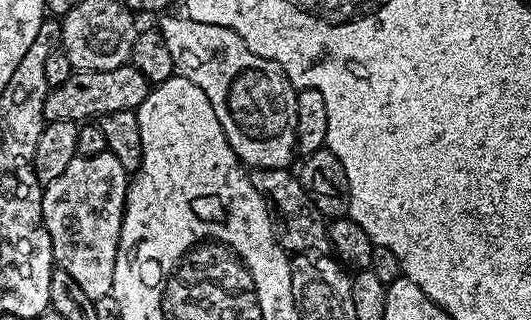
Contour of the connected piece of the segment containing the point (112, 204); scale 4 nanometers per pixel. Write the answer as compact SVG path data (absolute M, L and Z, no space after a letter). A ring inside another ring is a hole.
M111 152L71 159L67 171L41 194L41 214L51 235L56 268L67 271L92 301L113 291L115 259L123 227L130 174Z

